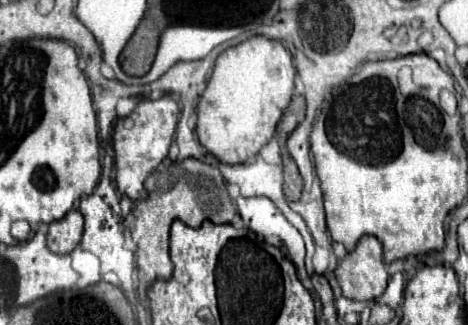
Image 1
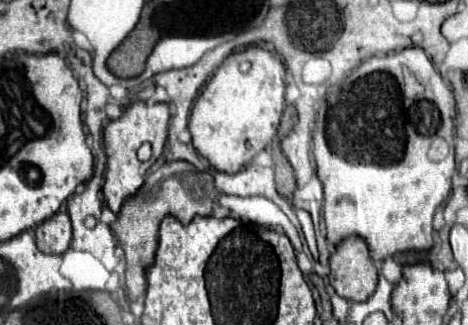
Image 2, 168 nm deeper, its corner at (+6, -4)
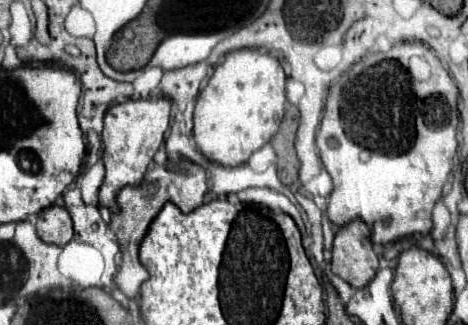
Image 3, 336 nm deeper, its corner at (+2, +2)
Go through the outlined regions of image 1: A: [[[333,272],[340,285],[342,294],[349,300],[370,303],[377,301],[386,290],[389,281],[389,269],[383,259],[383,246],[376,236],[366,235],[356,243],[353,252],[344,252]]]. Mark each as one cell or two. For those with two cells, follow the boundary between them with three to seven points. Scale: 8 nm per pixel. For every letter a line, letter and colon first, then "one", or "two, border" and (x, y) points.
A: one

